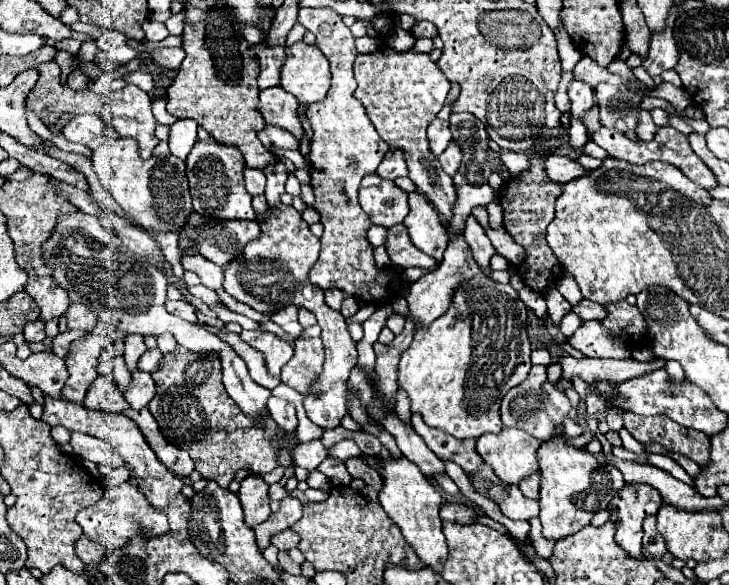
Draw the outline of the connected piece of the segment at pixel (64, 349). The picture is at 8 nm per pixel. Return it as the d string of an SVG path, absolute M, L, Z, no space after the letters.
M73 329L60 333L53 339L52 351L60 358L65 358L68 354L70 343L75 339L81 338L86 335L82 330Z

